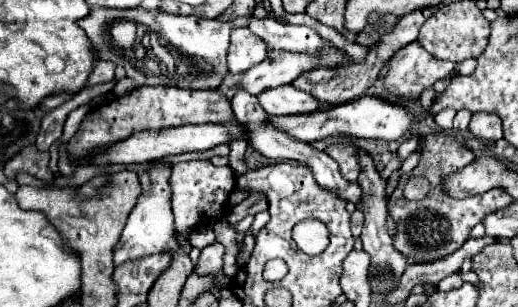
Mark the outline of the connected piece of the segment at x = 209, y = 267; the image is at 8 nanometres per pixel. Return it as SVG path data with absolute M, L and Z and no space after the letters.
M211 244L201 250L197 264L193 266L193 274L211 276L215 280L215 290L225 290L231 284L231 278L223 272L223 244Z

